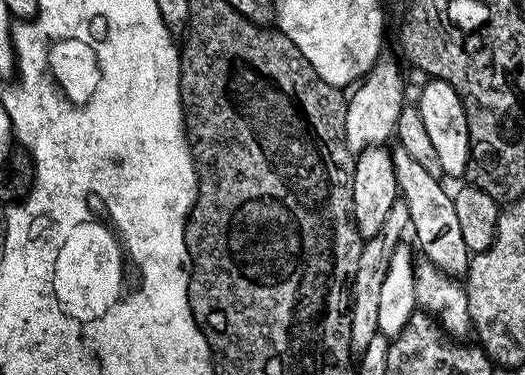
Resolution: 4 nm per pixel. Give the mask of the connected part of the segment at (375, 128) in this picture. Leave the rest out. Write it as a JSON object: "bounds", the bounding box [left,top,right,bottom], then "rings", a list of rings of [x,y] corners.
{"bounds":[344,56,404,152],"rings":[[[382,56],[372,66],[370,73],[364,75],[362,88],[350,100],[346,108],[344,127],[344,145],[349,151],[359,152],[367,146],[387,143],[396,133],[398,116],[402,112],[404,98],[404,74],[400,71],[401,63],[388,56]]]}

